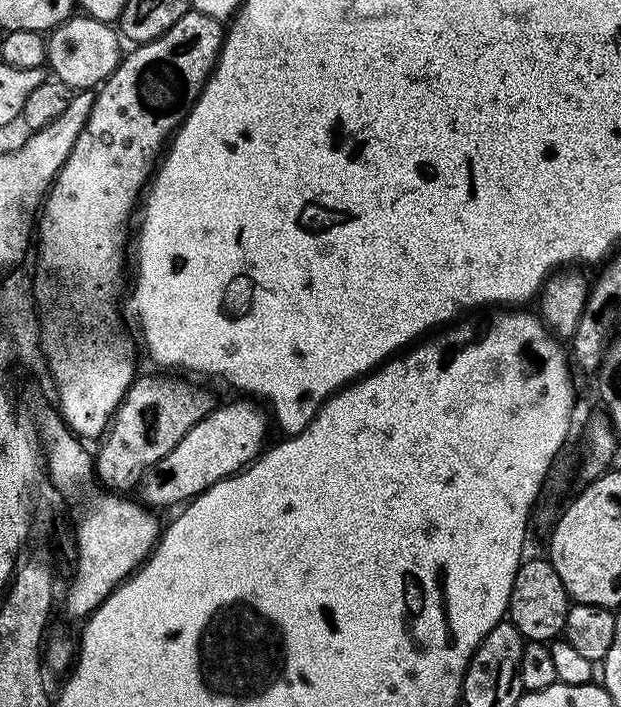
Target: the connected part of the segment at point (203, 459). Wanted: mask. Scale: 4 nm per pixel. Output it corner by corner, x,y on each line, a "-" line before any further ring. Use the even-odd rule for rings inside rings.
244,398
236,399
240,400
205,412
195,426
186,430
182,442
178,442
178,446
174,446
166,458
154,462
154,466
144,471
140,483
134,489
141,504
152,510
175,509
198,493
205,492
219,480
225,480
247,468
260,455
265,447
264,416
255,408
255,403

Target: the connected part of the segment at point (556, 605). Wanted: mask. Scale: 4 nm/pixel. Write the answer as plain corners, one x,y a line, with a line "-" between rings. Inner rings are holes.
525,559
516,572
506,613
507,619
518,629
525,641
555,641
564,631
569,607
568,591
566,586
562,586
562,578
558,578
558,570
554,570
551,560

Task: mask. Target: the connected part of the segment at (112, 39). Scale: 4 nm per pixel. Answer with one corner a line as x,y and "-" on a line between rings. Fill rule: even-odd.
73,15
47,33
48,46
47,67
52,67
51,75
57,80
66,82
74,90
92,90
104,83
113,70
120,65
121,37
111,23
95,20
93,16

